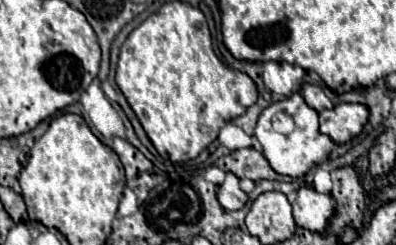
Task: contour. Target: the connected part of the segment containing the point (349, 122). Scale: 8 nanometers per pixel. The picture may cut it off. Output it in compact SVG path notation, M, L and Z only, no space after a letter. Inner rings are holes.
M342 103L324 109L320 115L320 133L328 135L334 143L346 143L356 137L368 121L368 109L360 103Z

